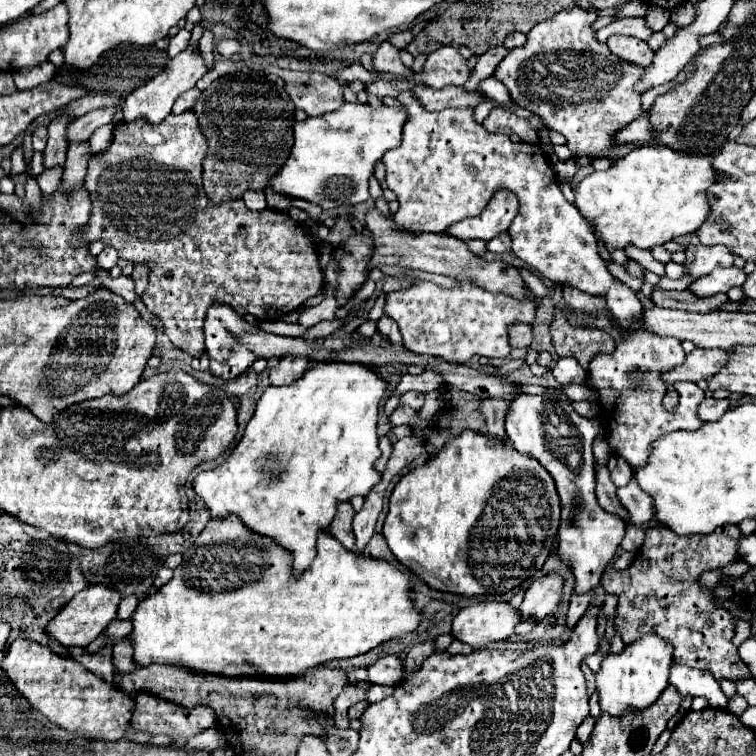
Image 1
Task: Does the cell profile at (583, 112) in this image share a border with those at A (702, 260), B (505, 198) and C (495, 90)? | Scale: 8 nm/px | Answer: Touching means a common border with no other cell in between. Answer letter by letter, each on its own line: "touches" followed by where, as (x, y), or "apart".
A: apart
B: apart
C: touches (505, 87)

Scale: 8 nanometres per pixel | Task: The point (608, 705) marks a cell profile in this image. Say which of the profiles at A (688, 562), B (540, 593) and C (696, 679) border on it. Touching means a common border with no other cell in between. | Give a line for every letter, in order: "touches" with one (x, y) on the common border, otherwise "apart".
A: touches (660, 638)
B: apart
C: touches (669, 674)

